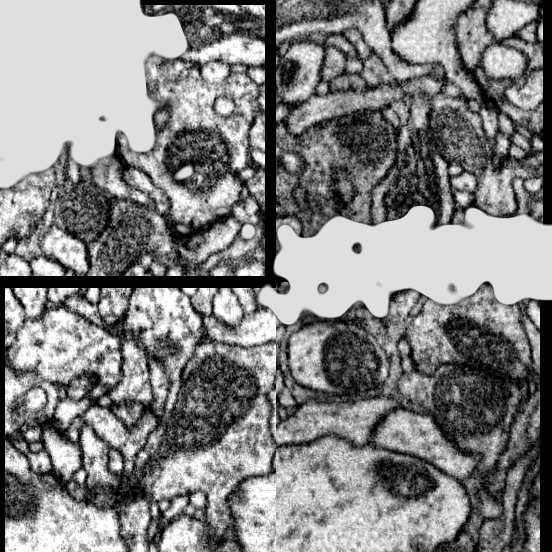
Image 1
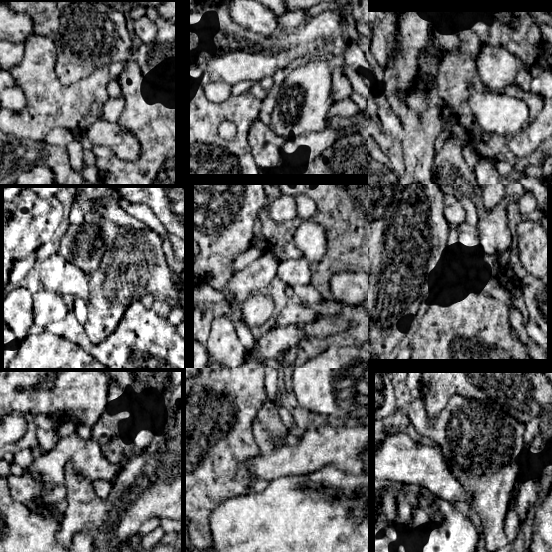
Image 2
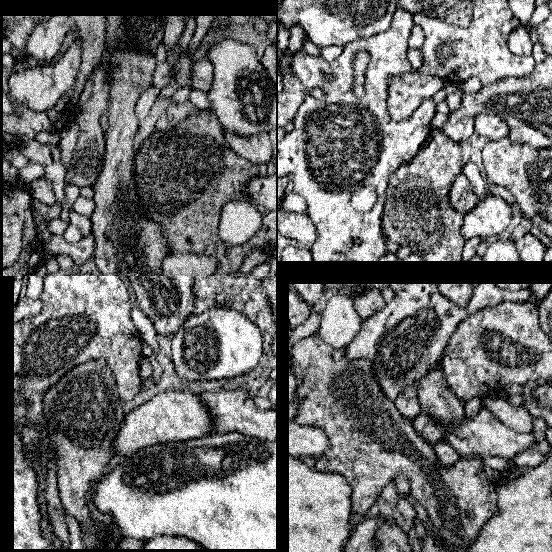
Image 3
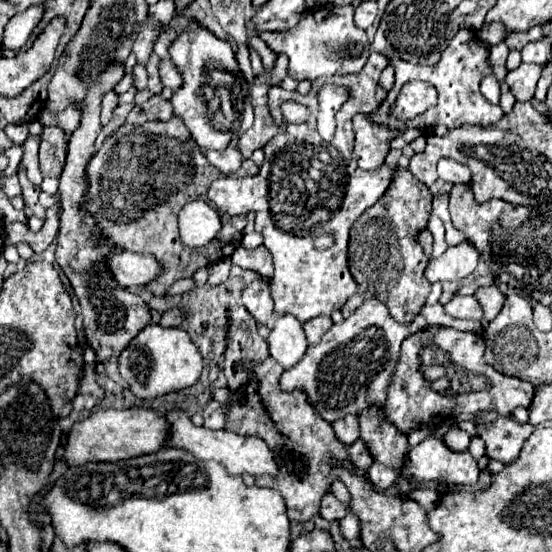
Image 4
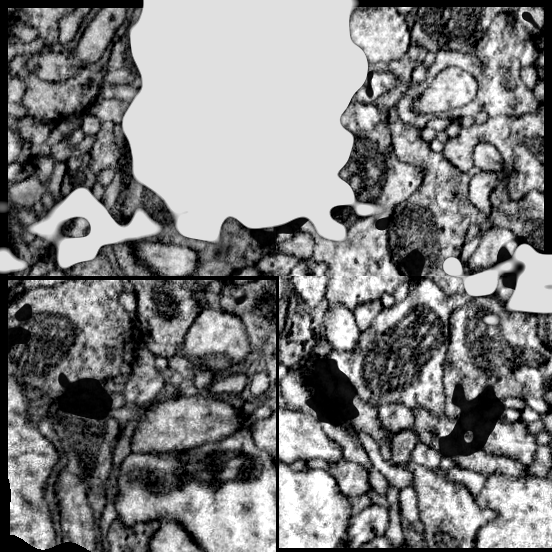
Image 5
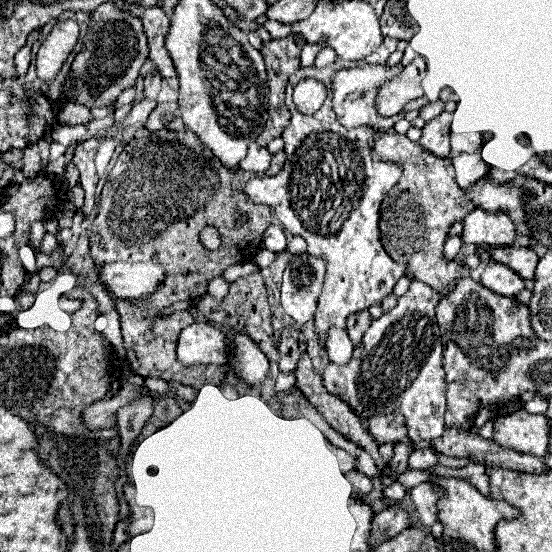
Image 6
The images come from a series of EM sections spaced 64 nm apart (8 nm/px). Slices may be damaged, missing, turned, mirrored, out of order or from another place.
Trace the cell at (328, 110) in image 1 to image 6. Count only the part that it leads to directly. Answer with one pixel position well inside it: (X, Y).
(259, 160)

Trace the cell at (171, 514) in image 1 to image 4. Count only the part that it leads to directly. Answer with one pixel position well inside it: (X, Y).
(351, 526)

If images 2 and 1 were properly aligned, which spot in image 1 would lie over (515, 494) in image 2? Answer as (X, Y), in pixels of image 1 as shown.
(504, 463)

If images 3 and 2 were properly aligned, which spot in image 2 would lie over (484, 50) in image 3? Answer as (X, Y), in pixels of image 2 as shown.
(47, 102)

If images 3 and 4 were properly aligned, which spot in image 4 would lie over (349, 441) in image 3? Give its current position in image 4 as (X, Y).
(287, 457)

